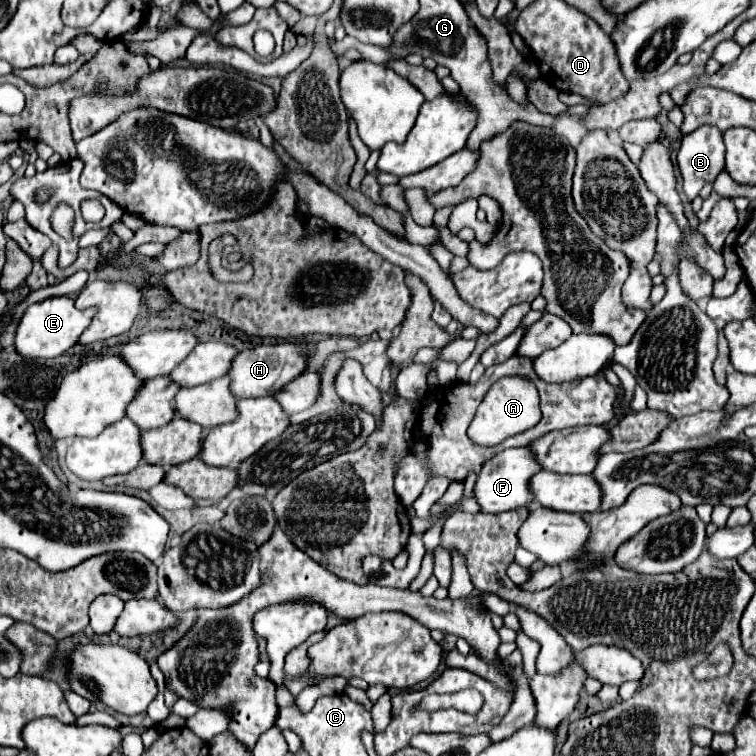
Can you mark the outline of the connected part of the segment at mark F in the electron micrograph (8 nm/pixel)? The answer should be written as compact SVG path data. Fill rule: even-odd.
M526 447L520 449L506 449L498 455L494 455L484 467L476 481L474 495L476 501L482 507L482 513L500 513L510 511L516 507L528 507L534 503L534 495L530 491L530 479L534 473L538 473L542 465L534 459L534 453Z

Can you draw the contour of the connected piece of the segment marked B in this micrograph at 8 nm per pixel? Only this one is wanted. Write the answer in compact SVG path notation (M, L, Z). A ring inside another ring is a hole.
M700 127L682 139L676 155L682 175L682 191L692 201L706 183L714 183L724 171L724 141L716 127Z

